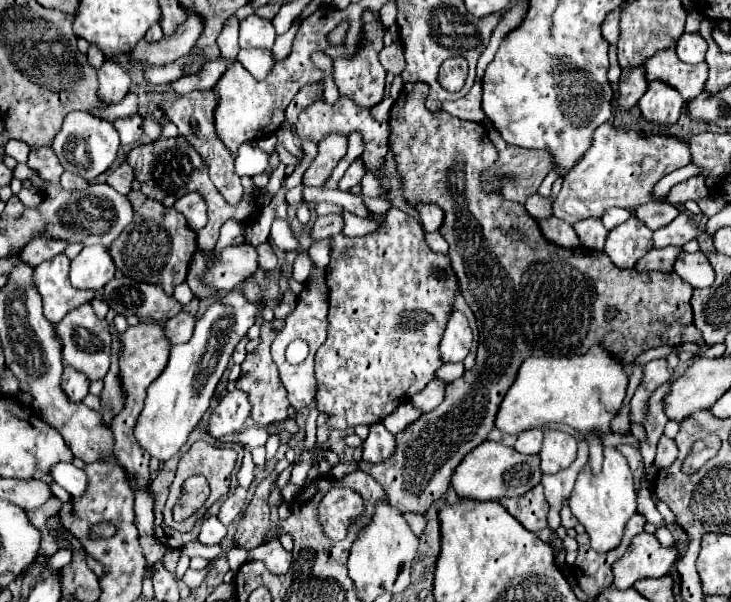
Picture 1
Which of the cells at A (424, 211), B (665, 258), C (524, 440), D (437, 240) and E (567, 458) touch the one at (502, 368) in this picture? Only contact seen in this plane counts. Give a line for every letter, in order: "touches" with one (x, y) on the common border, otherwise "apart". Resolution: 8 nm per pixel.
A: touches (436, 205)
B: touches (652, 270)
C: apart
D: touches (445, 240)
E: apart

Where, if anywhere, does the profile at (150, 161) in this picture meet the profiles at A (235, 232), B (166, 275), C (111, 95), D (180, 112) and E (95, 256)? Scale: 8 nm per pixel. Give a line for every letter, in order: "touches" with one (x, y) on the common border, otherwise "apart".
A: touches (222, 225)
B: touches (154, 199)
C: apart
D: touches (208, 172)
E: apart

